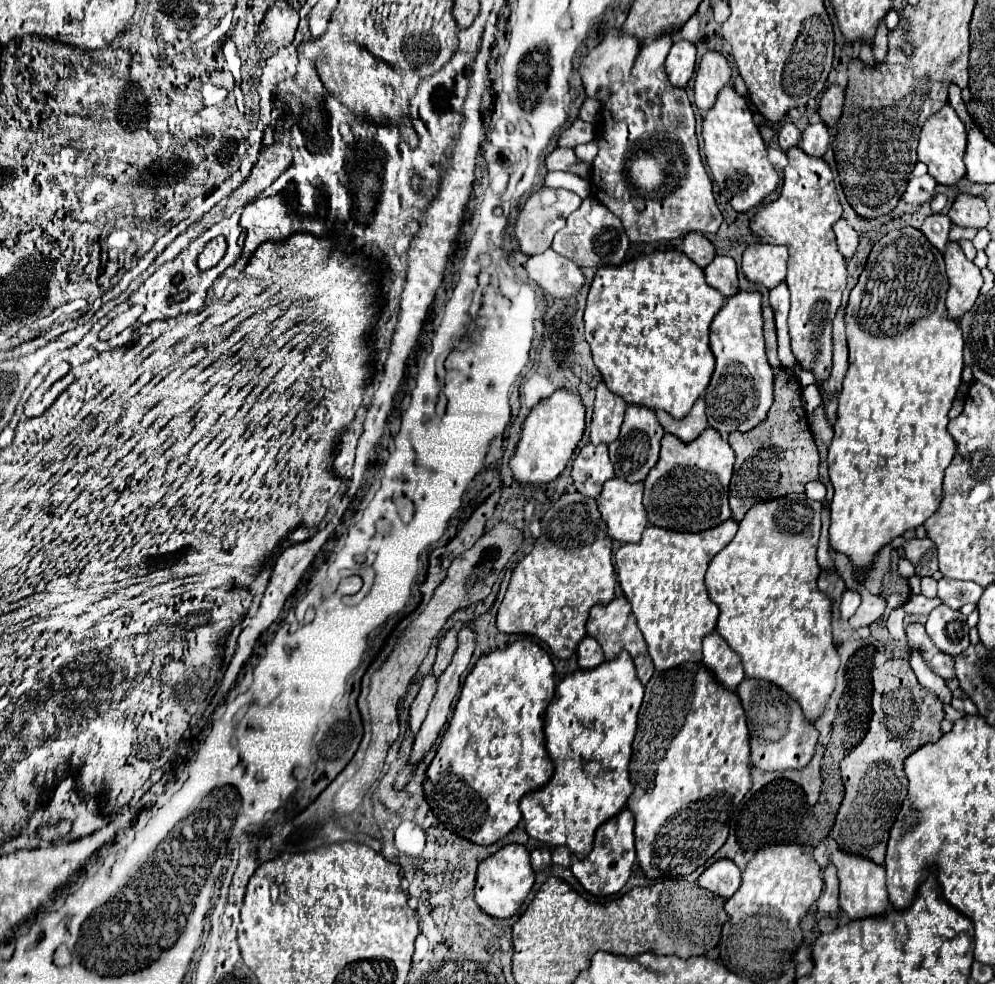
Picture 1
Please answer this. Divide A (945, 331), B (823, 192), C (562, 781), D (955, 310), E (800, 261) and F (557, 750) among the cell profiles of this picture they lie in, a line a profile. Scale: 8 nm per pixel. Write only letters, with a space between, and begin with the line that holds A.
A
B E
C F
D

